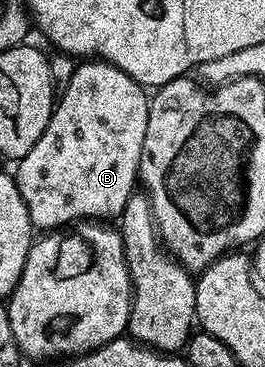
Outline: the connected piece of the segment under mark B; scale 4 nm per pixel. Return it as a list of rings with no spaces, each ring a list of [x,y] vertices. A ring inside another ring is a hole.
[[[82,60],[75,65],[72,80],[61,91],[44,136],[32,144],[32,152],[16,162],[20,196],[28,204],[28,216],[35,228],[49,232],[83,220],[114,220],[121,215],[139,185],[138,169],[144,132],[148,132],[150,100],[147,87],[110,62]]]

